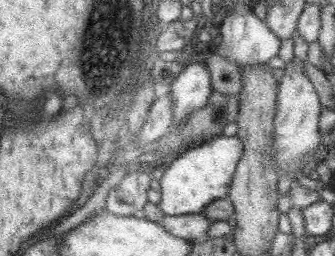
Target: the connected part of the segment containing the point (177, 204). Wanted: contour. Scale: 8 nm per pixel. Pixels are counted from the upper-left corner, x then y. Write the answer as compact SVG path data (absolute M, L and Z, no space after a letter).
M217 135L181 151L166 165L158 180L161 186L158 208L163 215L200 214L214 200L226 198L243 146L234 136Z

